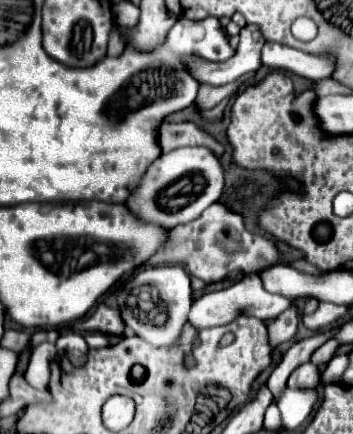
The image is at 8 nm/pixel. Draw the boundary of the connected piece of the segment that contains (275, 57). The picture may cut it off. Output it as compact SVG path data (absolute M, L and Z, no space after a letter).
M265 43L261 51L261 65L271 69L281 69L295 73L305 79L325 79L331 75L331 63L321 57L311 57L299 49L281 45L281 43Z

